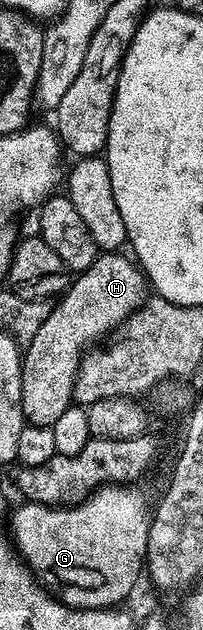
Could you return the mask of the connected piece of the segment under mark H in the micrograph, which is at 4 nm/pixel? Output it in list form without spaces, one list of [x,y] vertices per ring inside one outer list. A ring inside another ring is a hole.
[[[116,250],[96,256],[93,266],[72,279],[75,281],[71,289],[69,284],[58,297],[60,300],[54,301],[50,314],[45,322],[41,322],[37,334],[26,341],[21,374],[21,410],[27,424],[46,428],[58,425],[71,399],[77,396],[79,364],[85,353],[106,341],[138,308],[147,303],[149,281],[138,263],[130,255],[127,257],[123,254]]]

